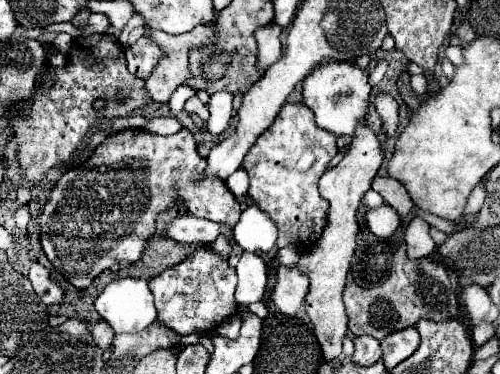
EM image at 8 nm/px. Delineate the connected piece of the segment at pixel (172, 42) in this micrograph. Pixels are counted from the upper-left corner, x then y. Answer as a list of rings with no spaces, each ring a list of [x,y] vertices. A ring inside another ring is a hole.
[[[216,23],[194,27],[192,31],[182,33],[182,35],[170,35],[170,33],[164,33],[164,31],[158,31],[158,29],[150,29],[150,27],[146,27],[146,33],[162,49],[160,63],[156,65],[156,69],[152,71],[152,75],[146,79],[146,89],[148,89],[148,93],[152,95],[154,101],[166,103],[172,97],[172,93],[176,91],[176,87],[184,85],[192,77],[190,75],[190,67],[188,67],[188,55],[190,55],[190,51],[192,49],[204,49],[204,47],[208,47],[208,45],[212,45],[216,41]]]

